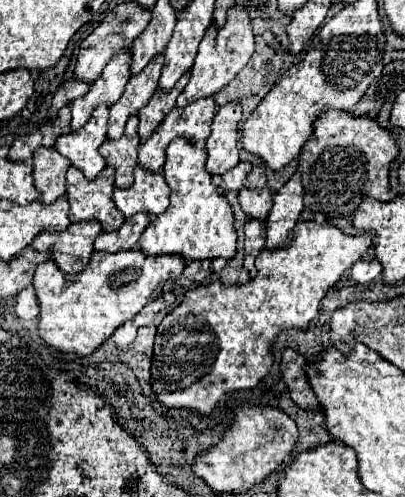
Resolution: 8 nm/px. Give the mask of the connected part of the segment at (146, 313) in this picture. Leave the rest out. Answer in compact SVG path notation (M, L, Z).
M157 299L157 301L153 301L153 303L149 303L149 305L145 305L143 309L141 309L141 313L133 319L133 323L137 325L137 327L143 327L143 325L149 325L151 321L153 321L153 317L155 317L155 313L159 311L163 307L163 299Z

